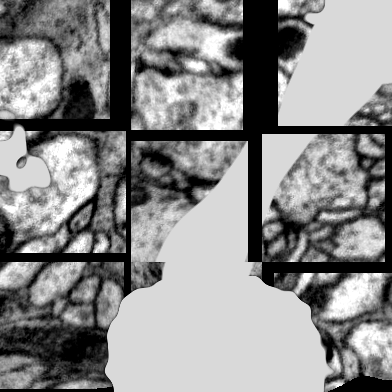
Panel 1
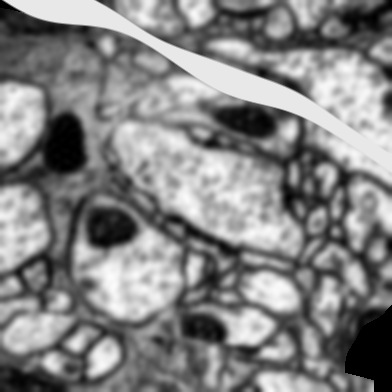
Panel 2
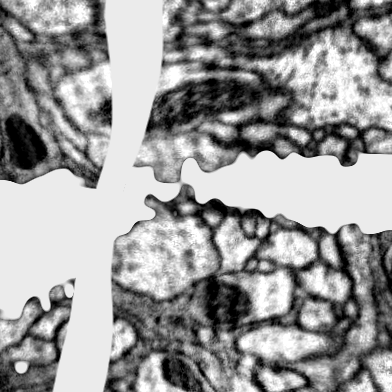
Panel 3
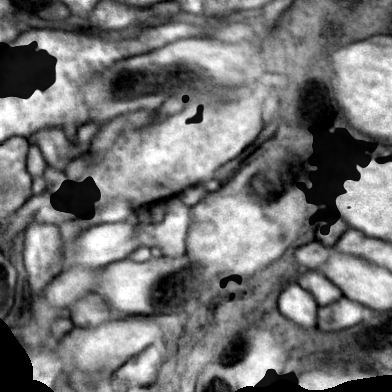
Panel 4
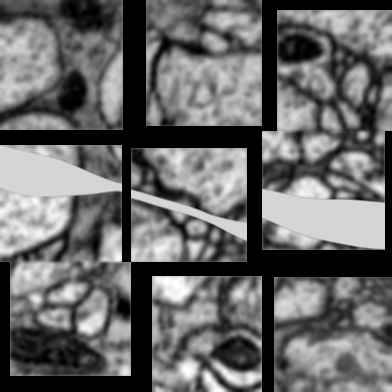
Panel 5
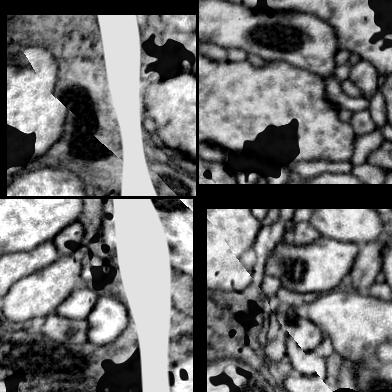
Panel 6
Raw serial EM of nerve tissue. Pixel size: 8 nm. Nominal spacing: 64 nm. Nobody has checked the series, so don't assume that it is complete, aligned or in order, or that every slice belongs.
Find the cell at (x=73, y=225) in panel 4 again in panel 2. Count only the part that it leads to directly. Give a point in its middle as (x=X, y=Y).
(x=307, y=279)

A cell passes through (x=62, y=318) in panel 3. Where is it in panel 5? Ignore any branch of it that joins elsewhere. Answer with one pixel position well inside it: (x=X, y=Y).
(x=69, y=293)

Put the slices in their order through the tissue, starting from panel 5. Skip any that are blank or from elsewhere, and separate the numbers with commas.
5, 1, 6, 2, 4, 3

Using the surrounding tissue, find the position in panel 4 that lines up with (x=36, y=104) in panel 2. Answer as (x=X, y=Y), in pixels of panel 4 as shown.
(x=337, y=68)

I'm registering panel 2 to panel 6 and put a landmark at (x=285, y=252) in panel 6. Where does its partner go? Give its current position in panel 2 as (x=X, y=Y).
(x=208, y=315)

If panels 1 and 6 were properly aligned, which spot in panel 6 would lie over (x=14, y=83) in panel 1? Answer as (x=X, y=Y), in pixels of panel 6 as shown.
(x=21, y=112)

